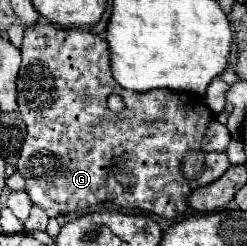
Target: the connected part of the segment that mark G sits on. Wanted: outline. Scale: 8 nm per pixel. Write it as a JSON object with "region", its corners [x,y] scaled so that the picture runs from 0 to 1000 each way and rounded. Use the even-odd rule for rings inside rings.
{"region":[[[166,89],[101,122],[85,187],[85,285],[69,325],[77,463],[101,496],[101,585],[77,626],[69,691],[109,732],[109,789],[142,837],[166,837],[198,886],[304,862],[344,837],[457,821],[490,846],[555,846],[587,870],[717,886],[757,854],[757,805],[798,756],[870,740],[927,675],[919,626],[854,618],[830,634],[830,699],[806,732],[757,732],[733,699],[733,650],[765,610],[806,610],[846,496],[870,480],[830,398],[806,382],[725,382],[700,366],[619,366],[611,382],[530,382],[482,350],[449,301],[441,179],[360,122],[247,122]],[[474,374],[506,407],[506,447],[449,472],[433,390]]]}

